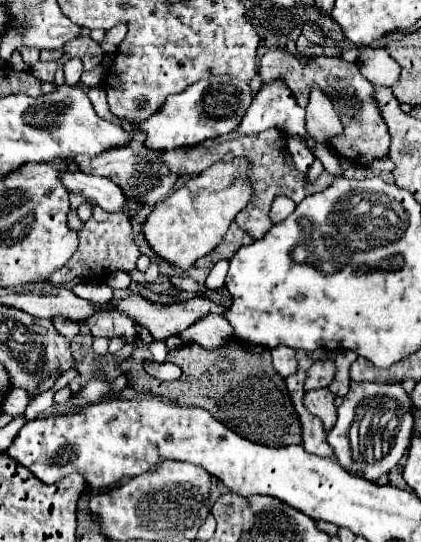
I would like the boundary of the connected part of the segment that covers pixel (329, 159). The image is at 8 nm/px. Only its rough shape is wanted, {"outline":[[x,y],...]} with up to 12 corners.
{"outline":[[313,143],[307,147],[323,163],[327,173],[343,175],[339,157],[329,145]]}

